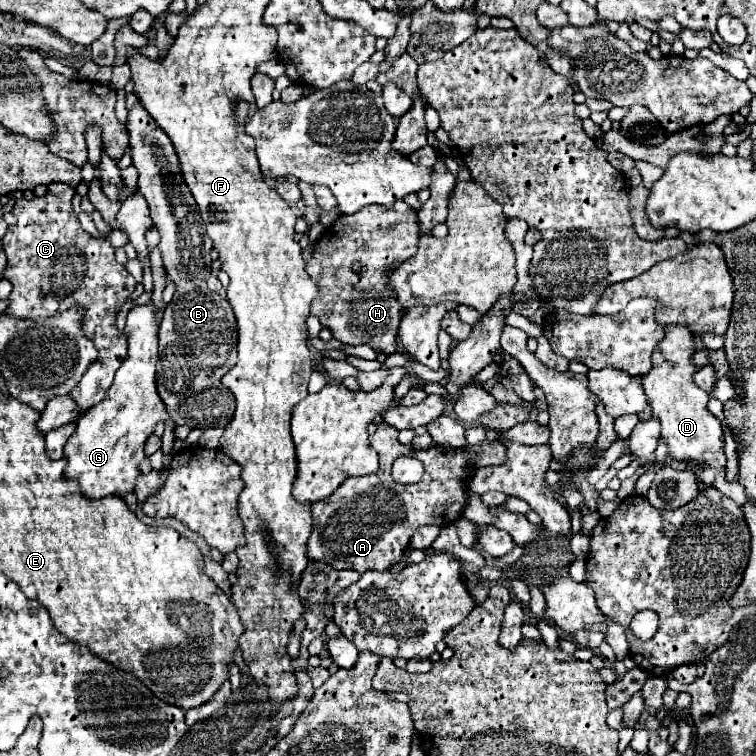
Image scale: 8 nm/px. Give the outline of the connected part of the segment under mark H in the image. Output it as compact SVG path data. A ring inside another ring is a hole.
M396 202L392 208L384 208L378 204L364 206L354 214L340 214L318 238L314 244L314 256L306 264L306 272L310 278L318 284L318 298L312 300L312 314L320 318L322 326L326 326L336 340L342 344L368 344L378 354L394 354L398 340L396 332L404 314L404 308L400 308L400 302L396 300L396 292L388 288L388 272L392 268L400 266L404 260L412 258L418 250L418 220L416 212L406 202ZM354 266L360 266L356 272Z

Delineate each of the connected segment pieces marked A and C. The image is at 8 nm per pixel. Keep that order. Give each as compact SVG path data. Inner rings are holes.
M384 422L378 424L376 432L368 440L370 440L370 446L380 456L378 472L370 474L370 476L350 478L328 500L312 504L314 528L308 538L308 560L312 560L312 562L326 562L336 570L348 568L348 570L356 570L360 574L366 570L388 570L394 562L402 560L416 528L426 526L426 524L436 524L436 526L444 528L444 526L456 522L462 516L462 508L466 504L466 476L470 476L474 468L502 464L504 454L506 454L506 448L500 440L484 442L482 446L470 446L468 450L446 450L444 446L432 446L426 450L406 448L404 444L398 442L398 430ZM398 456L412 456L422 462L424 476L418 484L404 486L404 484L398 484L392 480L390 466L392 466L394 458L398 458Z
M50 184L46 196L42 198L16 200L12 212L16 214L18 224L10 226L4 236L4 252L8 256L4 278L12 282L10 306L6 312L10 316L54 316L74 304L82 304L86 308L84 332L92 338L100 354L82 376L80 384L70 392L70 396L86 412L102 400L100 396L110 388L112 376L126 356L126 340L116 328L116 316L112 312L118 300L130 298L136 288L136 280L122 264L116 262L114 246L106 238L96 238L80 226L72 208L74 194L76 190L70 184Z

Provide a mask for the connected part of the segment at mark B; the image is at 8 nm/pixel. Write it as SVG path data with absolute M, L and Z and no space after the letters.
M136 102L128 110L128 134L130 134L130 154L134 160L134 166L140 172L138 178L138 190L144 194L148 206L150 206L150 216L154 220L154 226L160 232L160 250L162 250L162 260L166 274L174 280L176 284L176 294L174 300L166 306L164 318L160 322L160 354L158 354L158 364L156 364L156 388L166 404L166 410L170 418L174 420L176 426L190 426L190 428L224 428L232 416L234 416L234 396L232 392L222 386L220 378L232 368L236 362L236 340L238 340L238 328L236 328L236 318L226 300L222 300L216 292L212 292L206 286L206 278L210 276L212 268L212 240L204 232L204 222L200 220L200 210L196 208L196 202L192 200L192 194L188 192L188 186L184 184L178 156L174 152L174 146L170 138L164 134L164 130L144 112L144 106Z

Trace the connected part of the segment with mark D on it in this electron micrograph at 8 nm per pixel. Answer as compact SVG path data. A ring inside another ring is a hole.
M668 324L664 326L664 340L652 352L652 370L642 378L644 392L652 406L652 412L660 418L662 424L662 438L668 444L668 454L676 460L694 460L696 462L696 476L702 484L714 486L724 496L730 496L740 508L748 504L748 496L740 482L728 482L724 476L726 456L724 456L724 434L720 420L708 412L710 396L694 384L696 366L692 356L696 352L694 334L688 326L682 324Z

